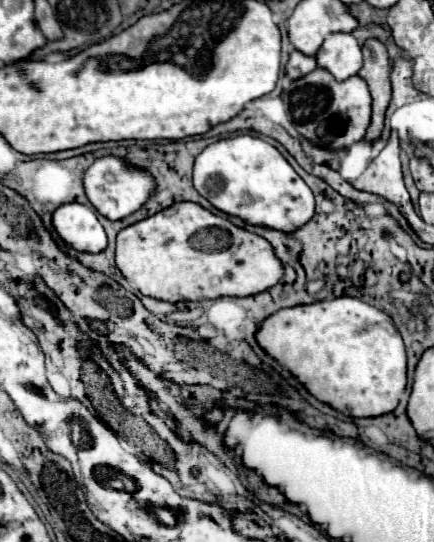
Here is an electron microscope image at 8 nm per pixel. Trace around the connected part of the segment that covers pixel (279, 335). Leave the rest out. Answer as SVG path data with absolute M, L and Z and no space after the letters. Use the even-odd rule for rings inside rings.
M341 296L333 300L323 300L305 306L283 308L269 316L259 332L259 346L283 364L299 382L319 400L353 418L375 418L389 414L397 408L399 398L407 386L407 352L403 338L391 316L383 310L351 296Z

